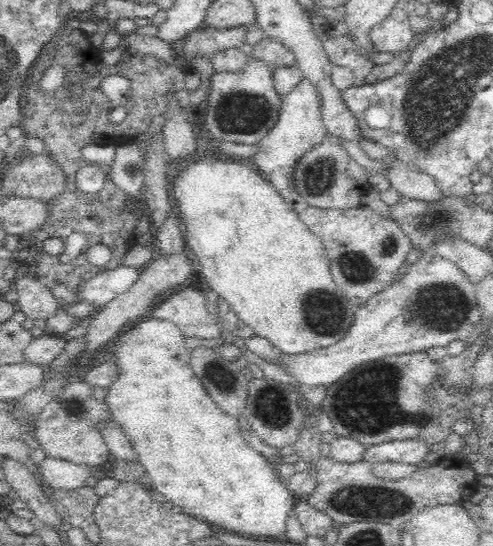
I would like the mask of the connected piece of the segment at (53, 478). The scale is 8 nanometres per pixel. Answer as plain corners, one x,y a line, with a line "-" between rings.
44,454
42,462
37,465
37,472
52,487
74,490
86,484
91,476
90,467
74,464
65,458
54,458

